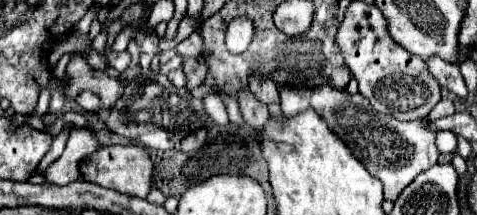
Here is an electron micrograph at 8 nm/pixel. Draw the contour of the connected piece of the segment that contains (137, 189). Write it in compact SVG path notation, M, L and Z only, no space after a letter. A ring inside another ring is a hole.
M101 146L79 164L79 172L87 182L117 190L127 196L145 198L153 180L153 162L149 158L149 152L139 146Z

